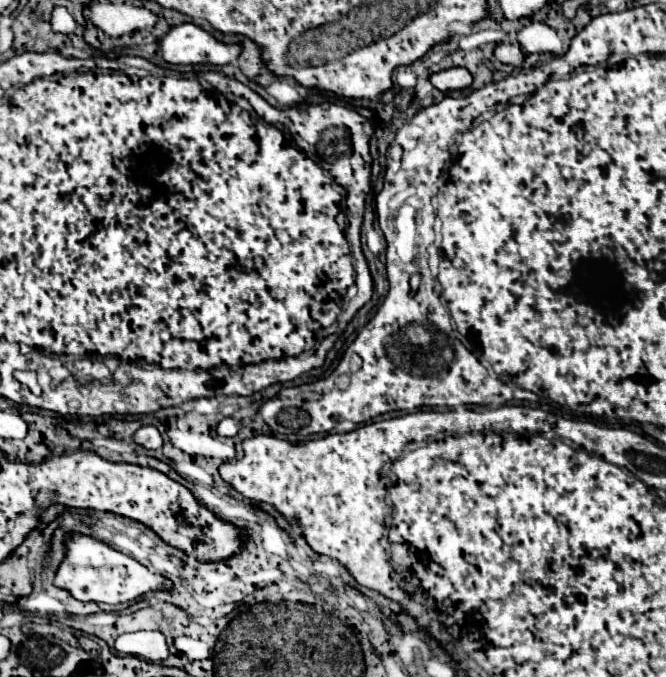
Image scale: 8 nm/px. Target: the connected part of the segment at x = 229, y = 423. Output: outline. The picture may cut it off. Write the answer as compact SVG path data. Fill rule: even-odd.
M224 418L218 426L218 434L220 436L236 436L240 430L240 424L236 424L232 418Z

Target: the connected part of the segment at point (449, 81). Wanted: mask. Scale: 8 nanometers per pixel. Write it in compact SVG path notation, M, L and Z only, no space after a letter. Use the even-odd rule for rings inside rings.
M448 68L448 70L442 70L442 72L436 72L430 76L432 84L442 90L442 92L448 92L448 90L462 90L462 88L468 88L472 84L472 74L466 70L466 68Z

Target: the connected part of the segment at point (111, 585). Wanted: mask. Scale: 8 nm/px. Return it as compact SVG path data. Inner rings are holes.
M72 534L68 542L68 554L60 564L60 570L56 572L54 584L58 588L68 590L76 600L82 600L82 602L94 600L94 602L106 602L106 604L134 602L142 592L172 586L170 580L150 572L146 566L142 566L134 558L112 550L100 540L80 536L80 534Z

